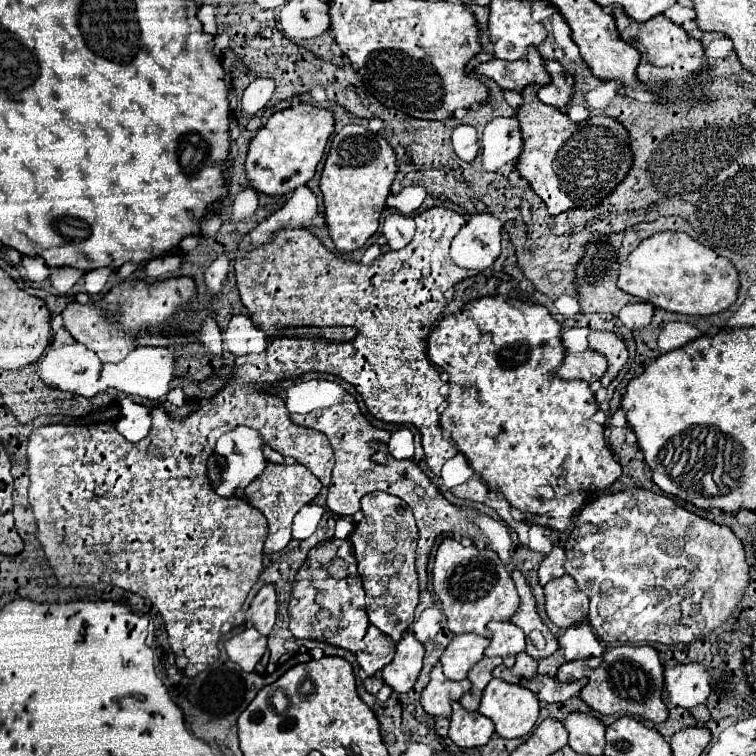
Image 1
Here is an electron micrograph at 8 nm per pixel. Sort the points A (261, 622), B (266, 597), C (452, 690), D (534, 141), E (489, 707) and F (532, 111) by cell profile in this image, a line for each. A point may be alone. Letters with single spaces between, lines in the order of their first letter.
A B
C
D F
E

